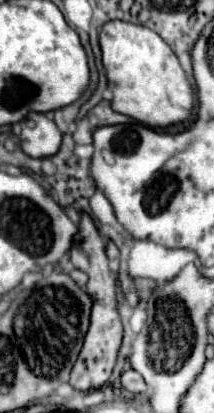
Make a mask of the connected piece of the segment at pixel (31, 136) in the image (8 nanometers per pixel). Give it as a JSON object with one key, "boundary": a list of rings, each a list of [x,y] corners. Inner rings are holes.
{"boundary":[[[30,112],[22,122],[20,144],[22,150],[32,158],[54,156],[62,142],[62,132],[46,114]]]}

